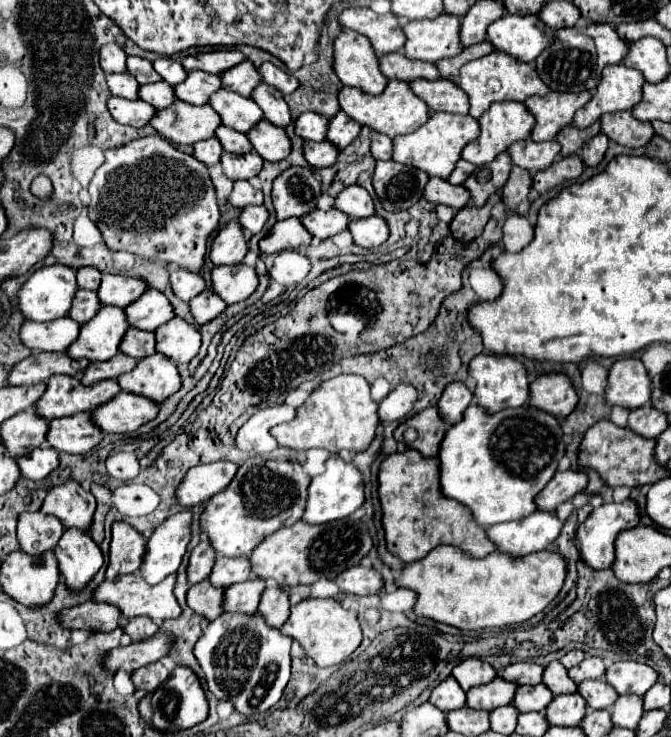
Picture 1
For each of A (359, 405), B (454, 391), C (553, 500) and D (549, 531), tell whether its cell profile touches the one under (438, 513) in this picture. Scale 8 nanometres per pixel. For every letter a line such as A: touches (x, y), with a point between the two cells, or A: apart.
A: apart
B: apart
C: apart
D: touches (490, 540)

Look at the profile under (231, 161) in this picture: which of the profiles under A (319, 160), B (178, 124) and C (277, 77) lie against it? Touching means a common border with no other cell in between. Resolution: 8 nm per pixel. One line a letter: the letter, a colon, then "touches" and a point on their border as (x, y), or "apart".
A: apart
B: apart
C: apart

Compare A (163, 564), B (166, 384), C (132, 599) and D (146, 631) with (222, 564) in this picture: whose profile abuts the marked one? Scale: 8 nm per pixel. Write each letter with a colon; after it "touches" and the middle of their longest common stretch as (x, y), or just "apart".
A: apart
B: apart
C: apart
D: apart

